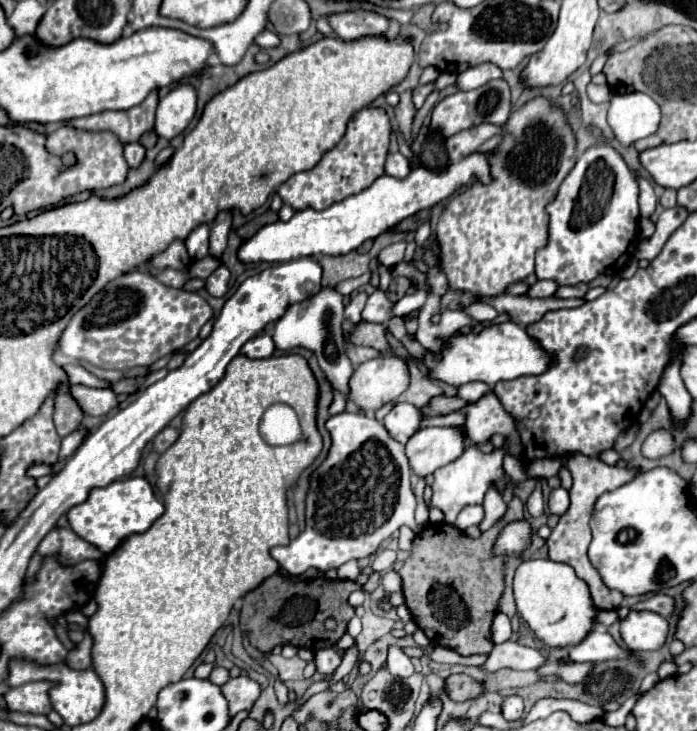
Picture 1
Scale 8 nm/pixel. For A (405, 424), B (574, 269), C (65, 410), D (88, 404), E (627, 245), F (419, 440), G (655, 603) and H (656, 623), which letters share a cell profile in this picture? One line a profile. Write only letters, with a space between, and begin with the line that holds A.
A
B E
C
D
F
G
H

